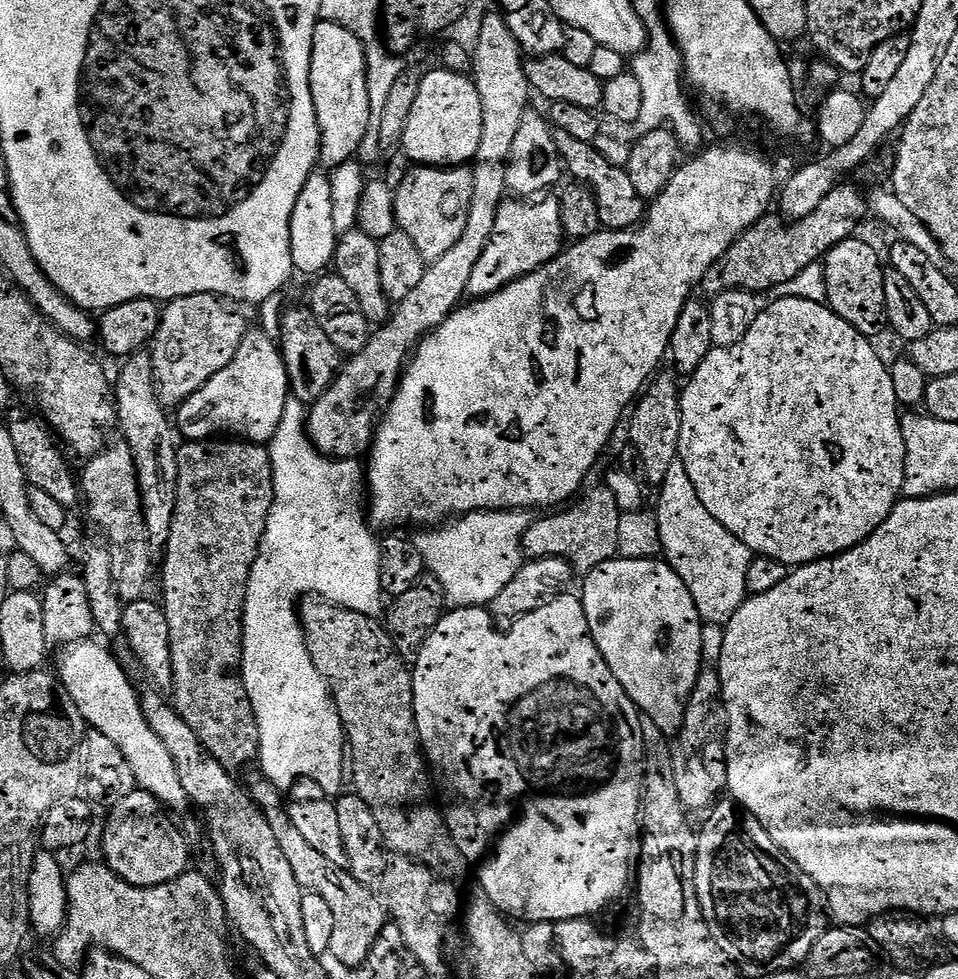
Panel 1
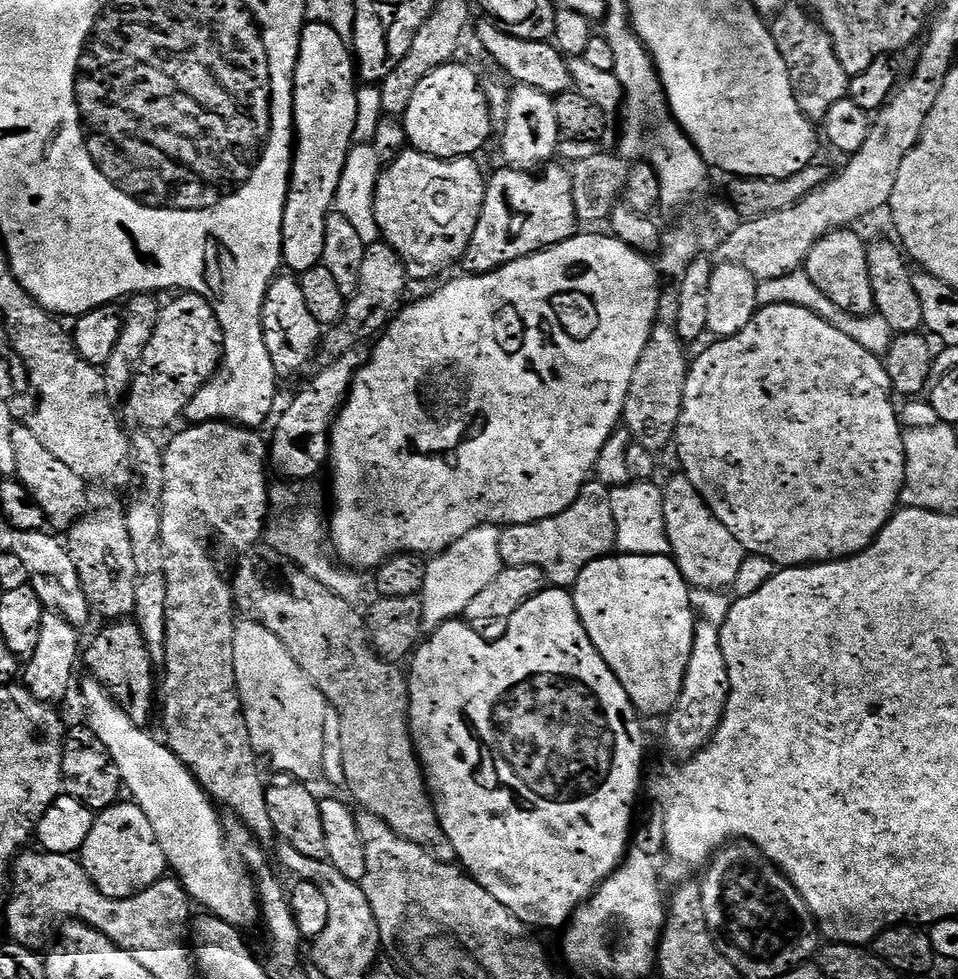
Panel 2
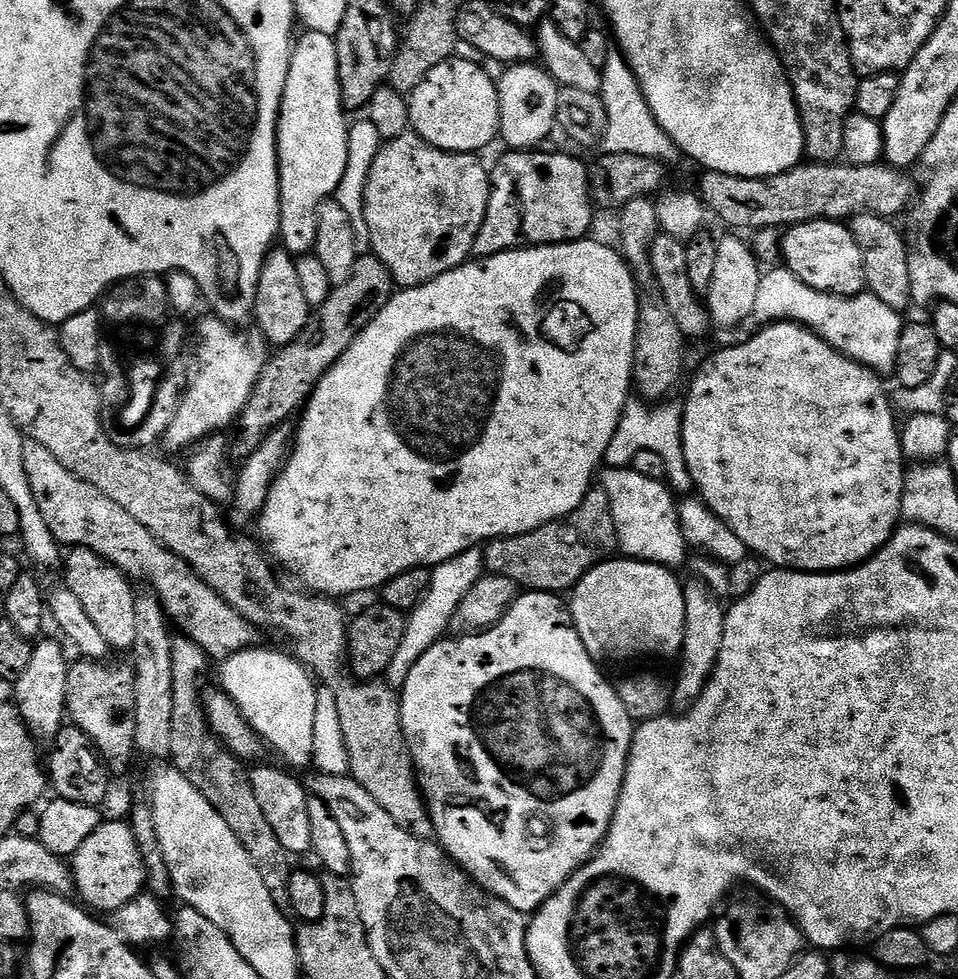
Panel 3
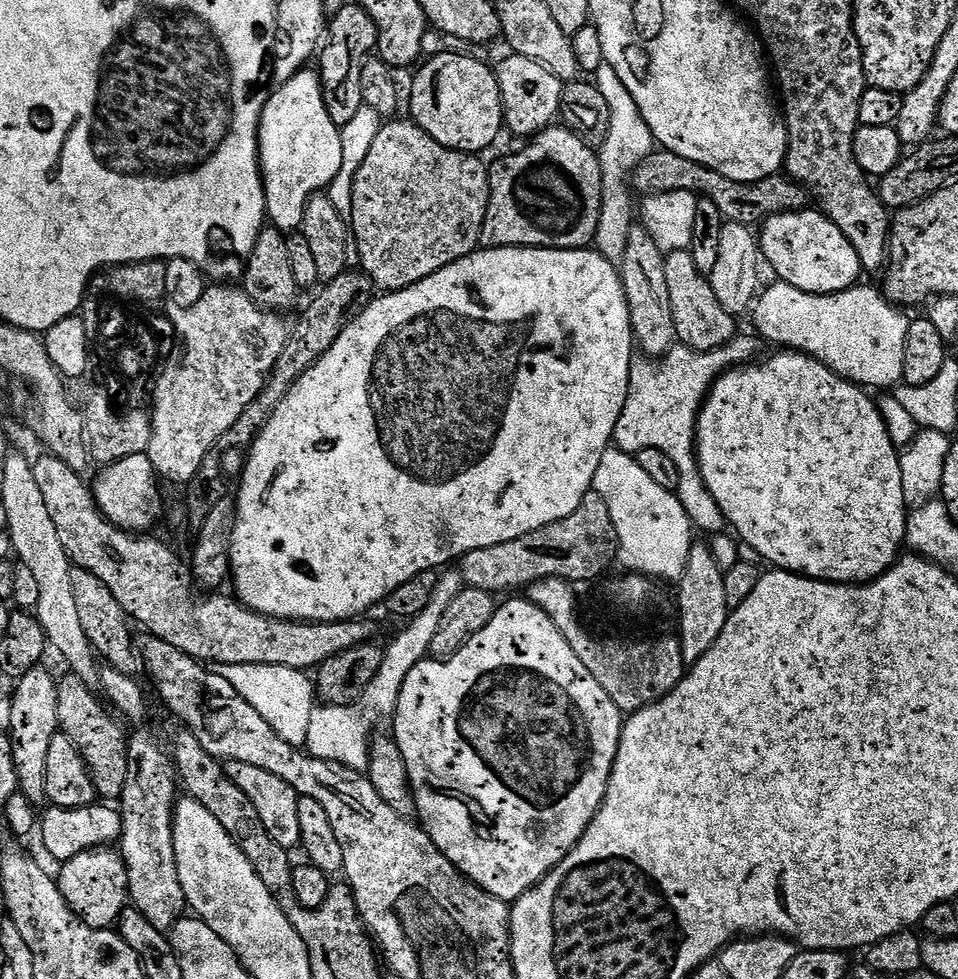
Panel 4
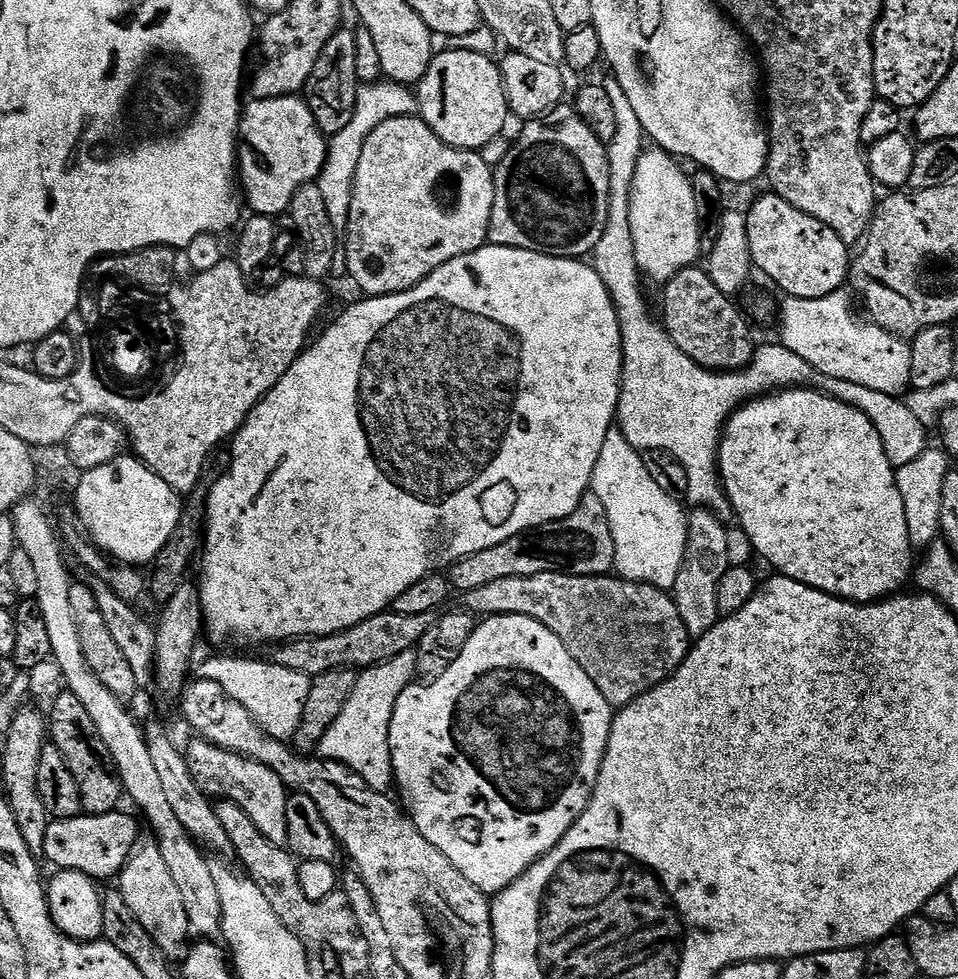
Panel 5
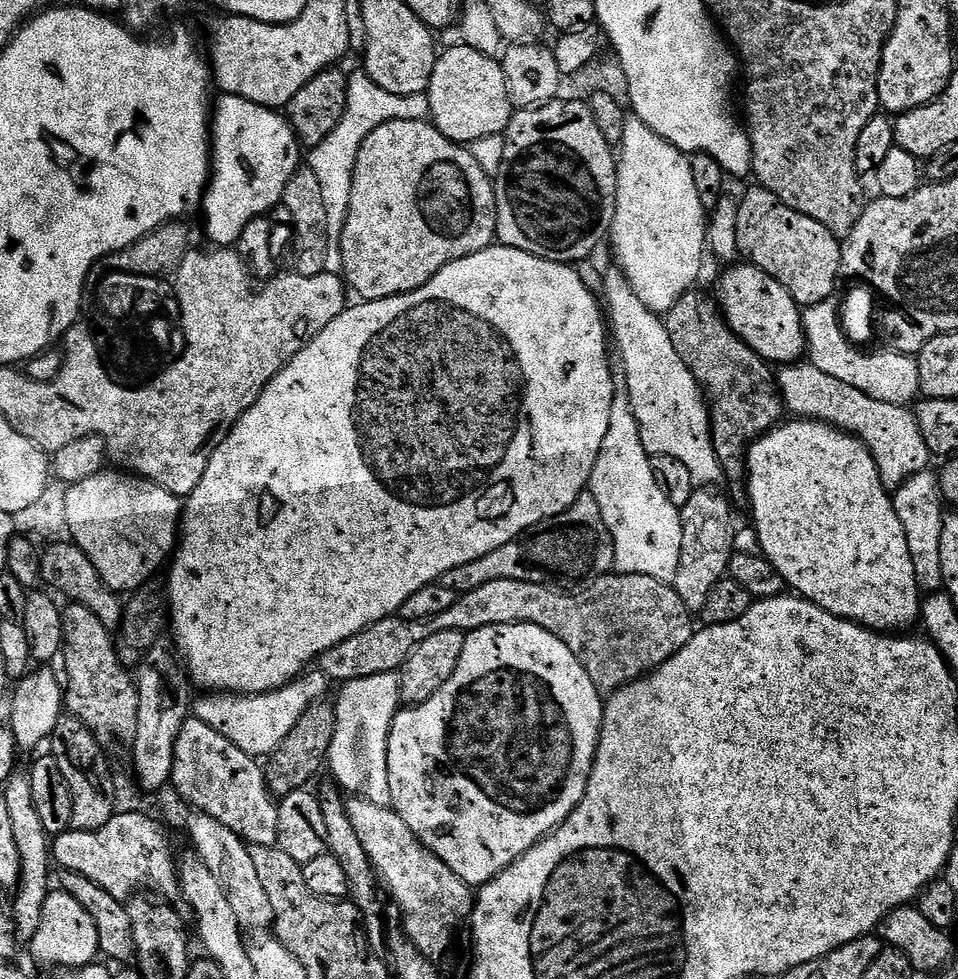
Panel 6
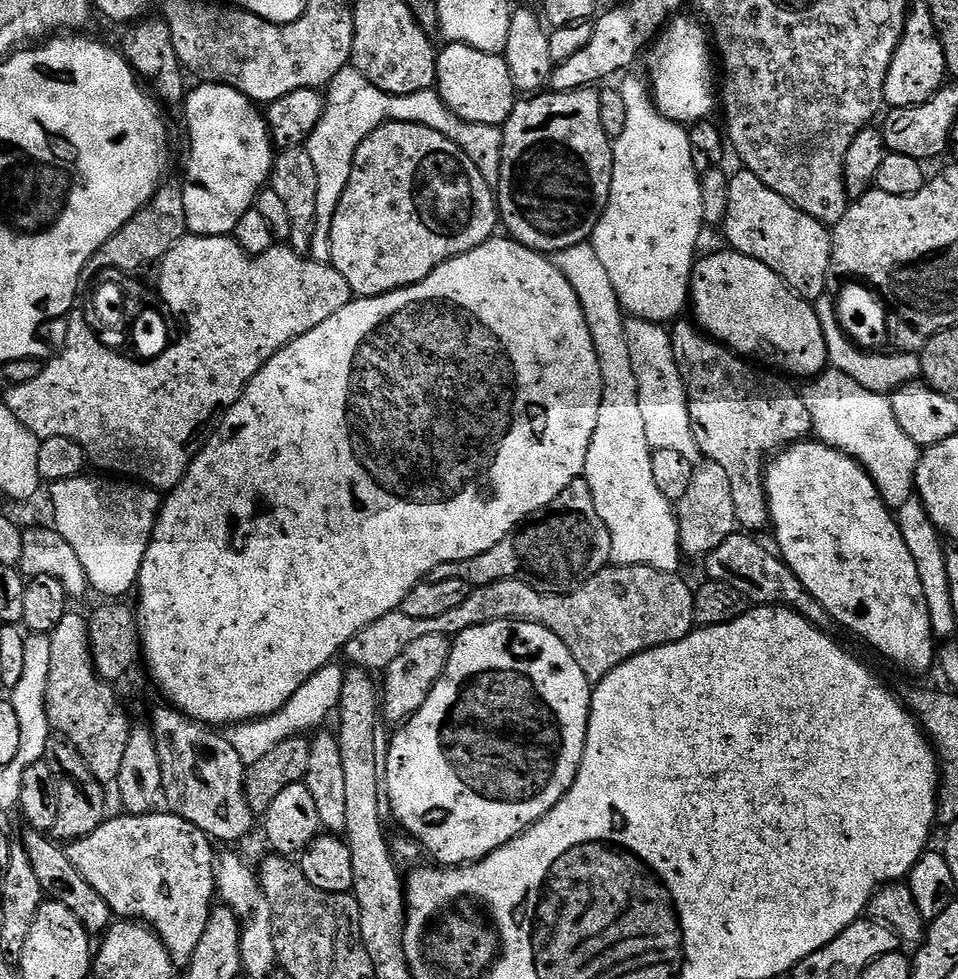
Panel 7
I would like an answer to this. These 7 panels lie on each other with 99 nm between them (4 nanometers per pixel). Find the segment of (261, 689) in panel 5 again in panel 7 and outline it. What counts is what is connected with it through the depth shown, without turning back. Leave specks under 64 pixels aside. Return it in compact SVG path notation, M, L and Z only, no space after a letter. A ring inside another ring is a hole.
M331 663L315 672L306 683L298 686L298 694L294 694L294 698L290 698L290 702L282 706L282 710L261 720L248 720L245 724L234 724L227 729L230 746L234 746L234 751L238 753L238 758L242 758L244 765L258 762L258 758L266 758L270 750L274 750L280 742L286 742L292 736L304 736L319 729L323 725L320 723L331 712L333 715L339 709L345 669L336 667L335 663Z

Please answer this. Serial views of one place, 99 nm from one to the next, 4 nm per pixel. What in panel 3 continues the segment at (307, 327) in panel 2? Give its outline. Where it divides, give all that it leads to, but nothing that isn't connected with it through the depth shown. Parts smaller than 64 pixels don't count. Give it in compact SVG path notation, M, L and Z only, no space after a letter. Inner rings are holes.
M283 246L273 247L264 260L262 274L258 278L254 324L260 327L257 328L259 335L277 349L294 342L314 315L314 309L306 302L301 289L296 261L297 257L287 252Z

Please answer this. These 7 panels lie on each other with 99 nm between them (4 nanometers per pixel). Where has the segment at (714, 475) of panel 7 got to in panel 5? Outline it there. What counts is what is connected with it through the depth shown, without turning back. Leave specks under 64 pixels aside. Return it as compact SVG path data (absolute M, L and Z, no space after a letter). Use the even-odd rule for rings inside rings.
M704 508L695 509L688 517L686 554L670 591L676 599L678 614L682 614L682 622L686 622L689 637L705 636L722 619L718 610L718 582L722 582L722 574L730 567L728 532L726 525Z

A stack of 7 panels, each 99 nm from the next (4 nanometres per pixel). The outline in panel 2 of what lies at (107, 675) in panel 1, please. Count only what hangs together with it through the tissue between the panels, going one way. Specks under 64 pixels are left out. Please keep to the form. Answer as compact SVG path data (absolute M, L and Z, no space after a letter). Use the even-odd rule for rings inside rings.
M88 678L85 682L84 704L88 707L87 727L112 755L127 795L129 792L142 814L150 818L150 826L154 826L154 834L158 834L168 867L189 897L199 907L201 904L205 913L228 924L242 926L256 918L259 905L253 877L234 859L224 838L221 813L188 767L170 751L167 743L160 741L159 744L150 733L144 732L148 730L135 724L99 680Z

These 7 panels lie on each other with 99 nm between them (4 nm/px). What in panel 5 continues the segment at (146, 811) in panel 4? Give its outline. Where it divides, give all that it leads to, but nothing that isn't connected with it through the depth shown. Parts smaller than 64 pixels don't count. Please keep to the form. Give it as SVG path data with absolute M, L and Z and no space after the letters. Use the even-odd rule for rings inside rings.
M144 838L132 851L131 858L124 864L118 877L118 890L122 898L126 898L126 906L146 926L150 938L154 938L156 945L162 950L162 954L168 957L169 961L183 961L186 949L189 947L192 923L186 918L186 906L182 903L182 890L174 882L170 869L162 858L162 850L156 844L155 839Z

